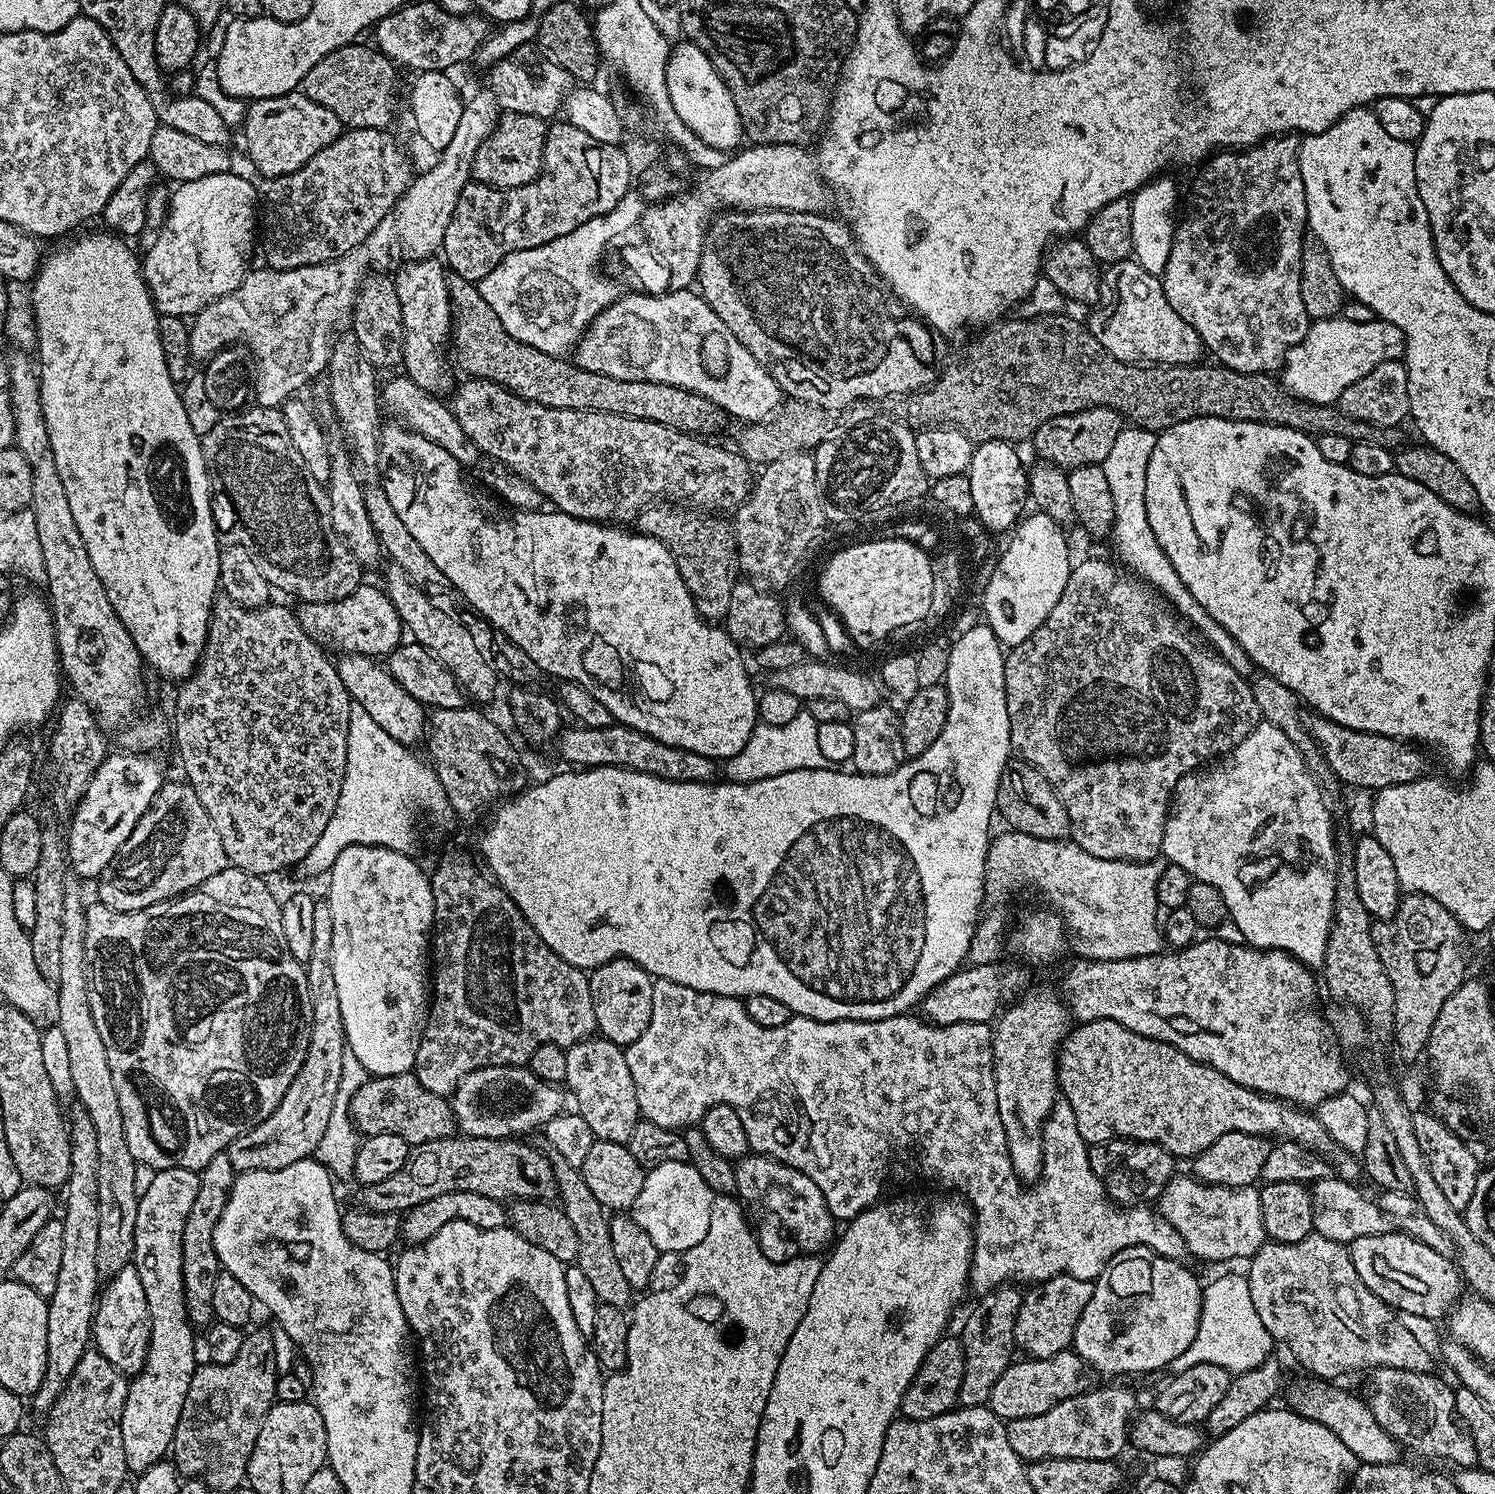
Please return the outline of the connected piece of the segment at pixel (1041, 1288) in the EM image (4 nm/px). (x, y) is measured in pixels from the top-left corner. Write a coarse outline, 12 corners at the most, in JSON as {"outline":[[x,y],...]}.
{"outline":[[1093,1281],[1033,1283],[1014,1322],[1034,1360],[1069,1351]]}

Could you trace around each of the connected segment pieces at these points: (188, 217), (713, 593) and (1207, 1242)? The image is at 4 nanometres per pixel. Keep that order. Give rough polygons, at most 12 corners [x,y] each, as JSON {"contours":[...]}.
{"contours":[[[233,171],[185,180],[141,268],[157,313],[232,293],[258,194]],[[653,502],[635,527],[668,545],[709,622],[738,581],[736,533],[703,510]],[[1177,1174],[1158,1215],[1200,1260],[1247,1261],[1266,1242],[1255,1187]]]}

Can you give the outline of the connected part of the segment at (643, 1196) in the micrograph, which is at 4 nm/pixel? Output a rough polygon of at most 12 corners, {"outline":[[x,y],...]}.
{"outline":[[688,1160],[645,1171],[630,1215],[662,1254],[706,1238],[710,1186]]}

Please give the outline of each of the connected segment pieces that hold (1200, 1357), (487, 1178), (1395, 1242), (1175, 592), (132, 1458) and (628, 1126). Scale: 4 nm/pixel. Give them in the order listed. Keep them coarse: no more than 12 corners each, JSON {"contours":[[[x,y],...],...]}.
{"contours":[[[1240,1274],[1203,1289],[1194,1342],[1173,1373],[1222,1364],[1237,1374],[1273,1355],[1240,1344]],[[520,1138],[427,1140],[359,1207],[403,1214],[454,1190],[551,1201],[552,1161]],[[1404,1232],[1354,1238],[1358,1278],[1396,1312],[1436,1322],[1455,1263]],[[1123,427],[1101,464],[1123,558],[1237,674],[1254,665],[1195,601],[1146,516],[1157,433]],[[190,1168],[159,1169],[138,1202],[131,1267],[150,1346],[122,1406],[132,1474],[169,1455],[196,1373],[182,1226]],[[621,1045],[567,1049],[564,1084],[598,1140],[627,1144],[642,1117]]]}

